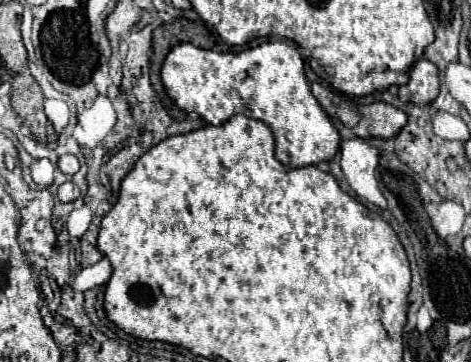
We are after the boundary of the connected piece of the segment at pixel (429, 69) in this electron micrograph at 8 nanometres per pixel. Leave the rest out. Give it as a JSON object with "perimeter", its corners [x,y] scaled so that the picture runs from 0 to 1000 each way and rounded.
{"perimeter":[[[892,163],[870,207],[870,224],[849,240],[849,279],[879,290],[913,290],[934,251],[930,185],[909,163]]]}

